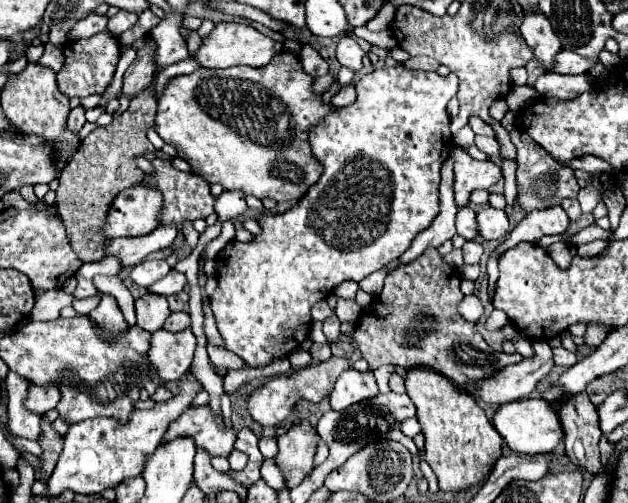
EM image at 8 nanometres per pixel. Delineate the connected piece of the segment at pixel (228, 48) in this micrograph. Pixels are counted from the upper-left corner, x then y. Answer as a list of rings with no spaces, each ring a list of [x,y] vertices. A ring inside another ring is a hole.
[[[217,23],[215,29],[203,39],[201,47],[193,55],[193,59],[201,67],[217,67],[217,69],[227,69],[235,65],[249,65],[249,67],[263,67],[267,65],[275,53],[283,51],[283,43],[273,41],[259,33],[255,27],[247,23]]]

